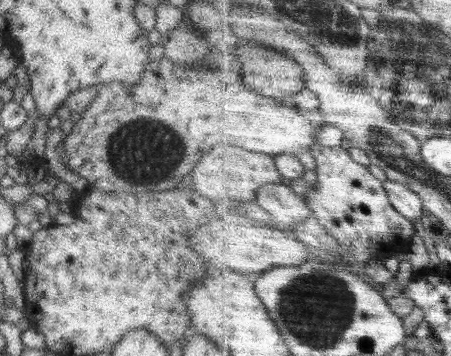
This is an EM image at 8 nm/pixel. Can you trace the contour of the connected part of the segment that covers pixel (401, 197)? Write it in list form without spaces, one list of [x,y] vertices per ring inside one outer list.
[[[389,179],[385,182],[385,185],[393,205],[406,215],[406,218],[410,218],[412,222],[418,222],[420,218],[426,216],[424,210],[427,210],[427,208],[423,198],[408,185]]]

